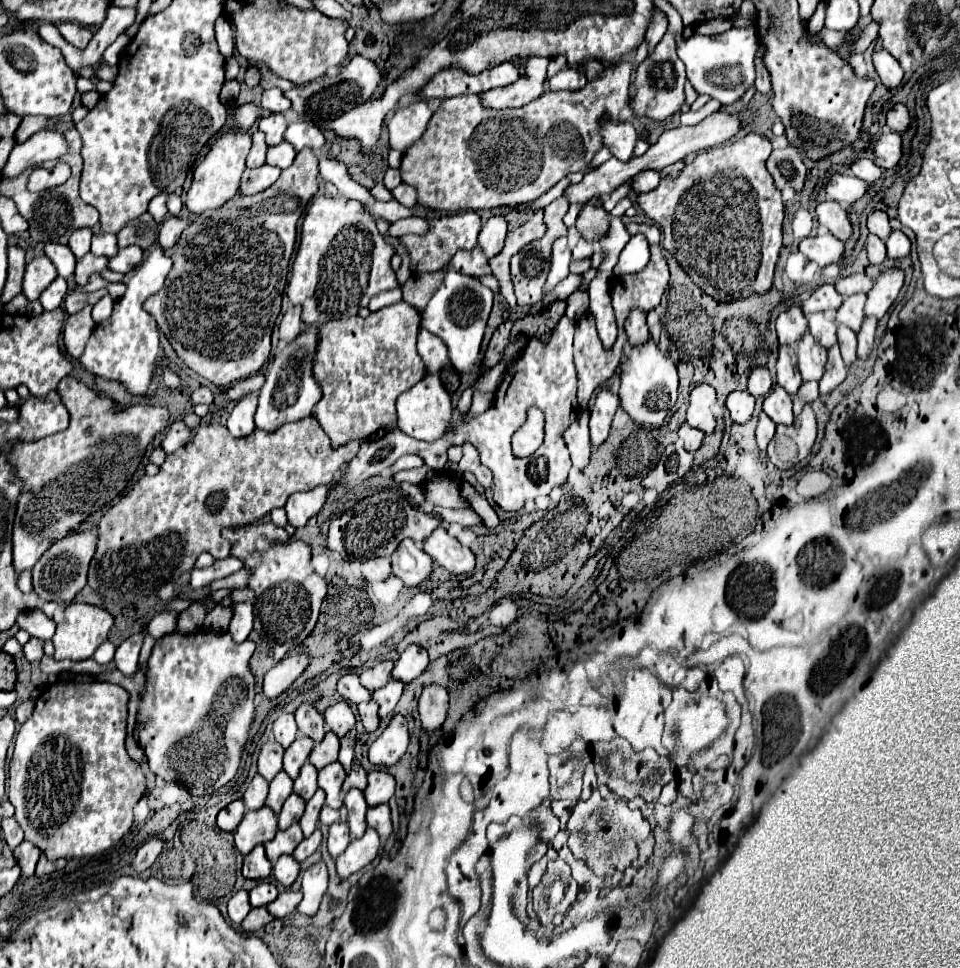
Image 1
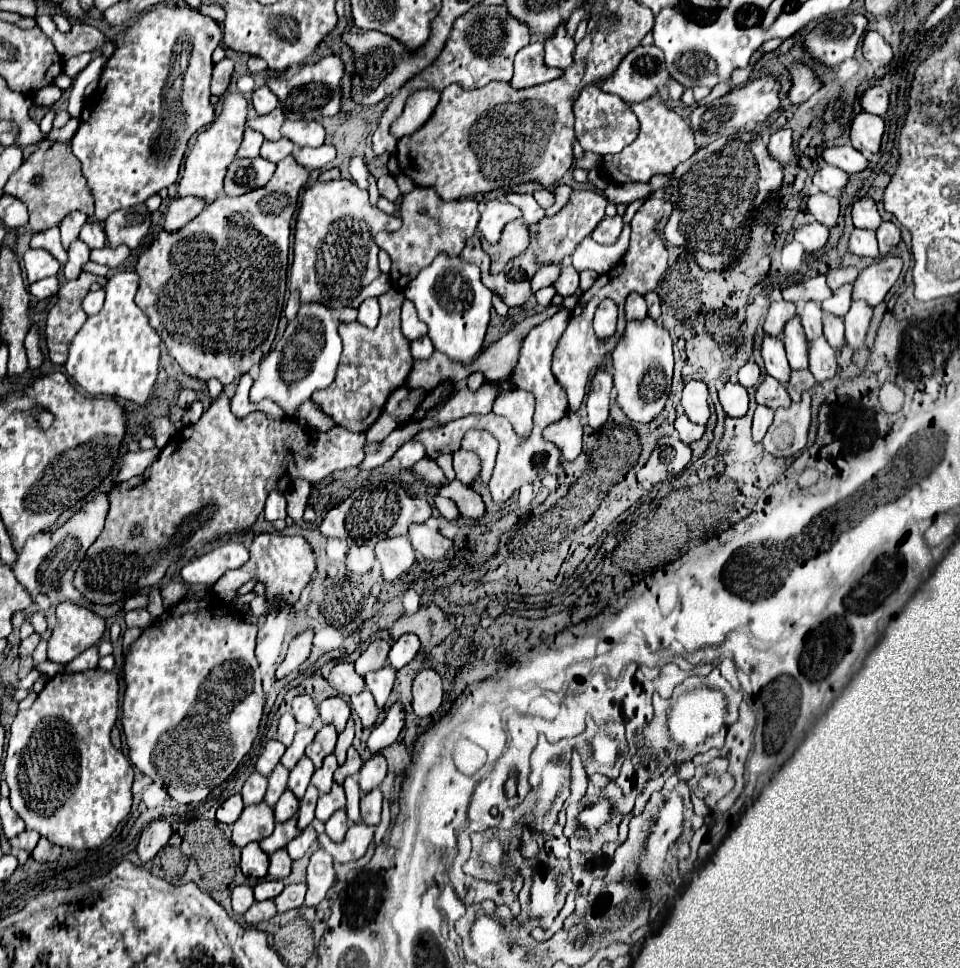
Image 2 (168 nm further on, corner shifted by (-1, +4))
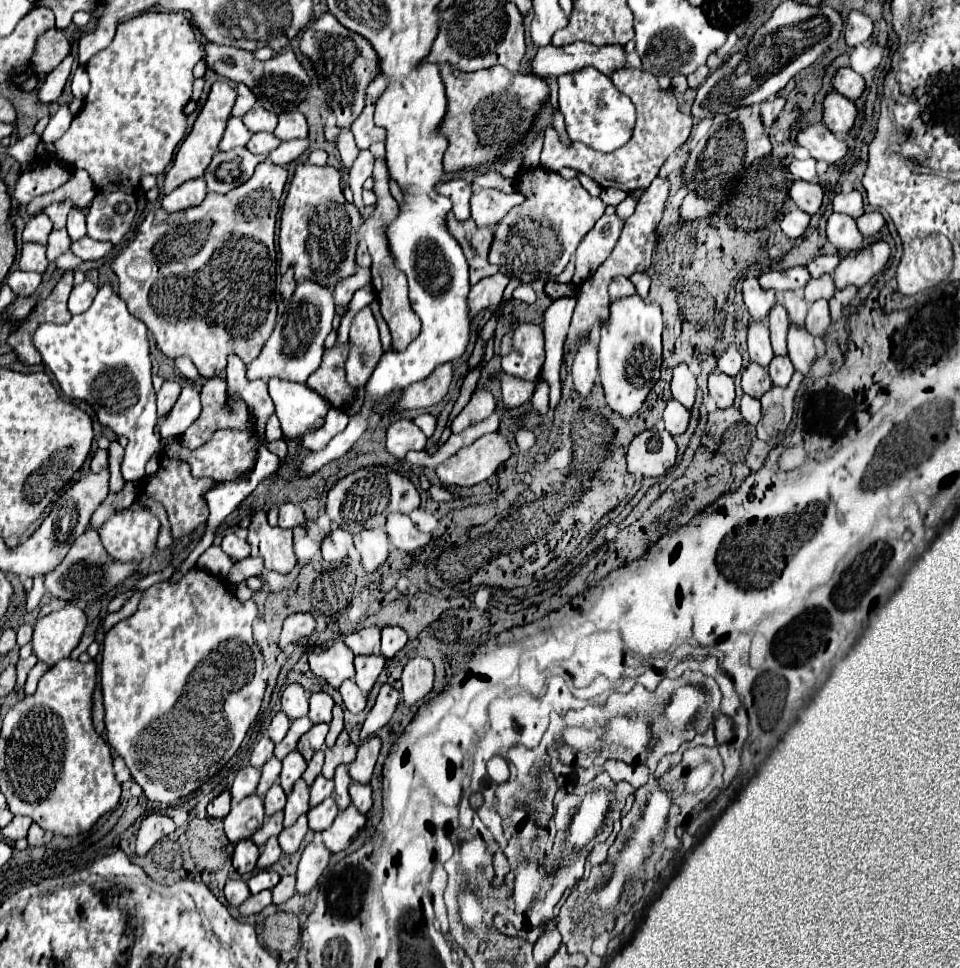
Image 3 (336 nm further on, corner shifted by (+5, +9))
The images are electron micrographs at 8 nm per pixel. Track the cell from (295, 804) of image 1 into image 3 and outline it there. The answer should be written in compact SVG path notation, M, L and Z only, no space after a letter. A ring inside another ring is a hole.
M274 783L274 785L270 787L270 791L266 793L266 797L264 797L266 815L274 815L274 813L282 811L284 805L286 805L286 793L284 793L284 789L282 789L278 783Z

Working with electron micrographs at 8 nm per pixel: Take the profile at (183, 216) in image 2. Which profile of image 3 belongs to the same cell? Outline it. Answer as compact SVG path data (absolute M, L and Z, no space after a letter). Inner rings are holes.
M192 179L174 189L172 193L162 197L162 209L168 213L176 213L188 207L198 205L206 197L206 181L204 179Z

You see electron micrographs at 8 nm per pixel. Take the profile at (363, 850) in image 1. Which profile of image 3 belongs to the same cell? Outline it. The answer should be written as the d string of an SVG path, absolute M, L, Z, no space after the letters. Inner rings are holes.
M350 805L348 809L340 811L338 817L334 819L334 825L322 833L322 841L330 849L330 853L340 853L348 849L348 845L364 829L364 825L366 825L366 817L358 813L354 805Z

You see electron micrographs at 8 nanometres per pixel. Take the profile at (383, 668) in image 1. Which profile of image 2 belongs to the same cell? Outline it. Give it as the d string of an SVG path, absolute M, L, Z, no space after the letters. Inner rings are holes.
M372 640L368 644L368 648L358 656L356 660L356 672L360 676L364 676L366 672L372 672L372 670L380 670L380 666L384 666L388 658L388 642L386 640Z

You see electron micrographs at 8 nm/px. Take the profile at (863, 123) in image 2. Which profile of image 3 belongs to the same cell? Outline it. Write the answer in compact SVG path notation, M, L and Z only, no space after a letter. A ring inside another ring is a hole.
M830 93L824 99L824 125L836 135L848 135L858 117L856 105L840 93Z

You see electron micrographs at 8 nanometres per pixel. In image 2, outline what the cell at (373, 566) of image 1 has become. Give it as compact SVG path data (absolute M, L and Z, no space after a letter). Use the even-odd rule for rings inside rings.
M350 546L348 556L346 556L346 568L354 574L364 574L372 568L374 564L374 554L372 548L368 546Z

